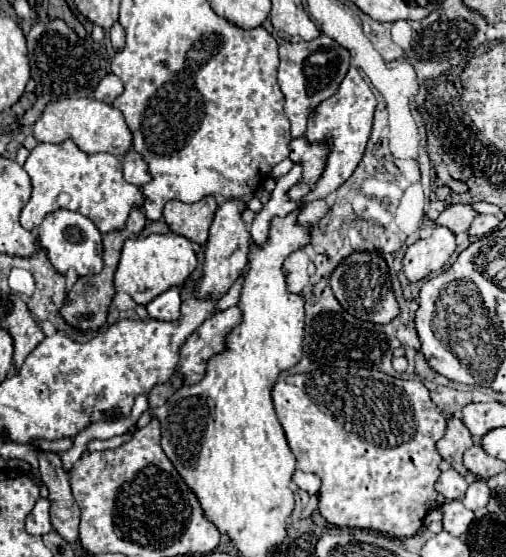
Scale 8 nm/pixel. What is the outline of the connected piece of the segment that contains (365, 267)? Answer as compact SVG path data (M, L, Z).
M357 252L357 256L349 256L349 260L343 260L341 266L335 268L329 284L339 304L359 320L387 324L399 314L399 306L395 302L393 288L391 288L389 268L377 252Z

